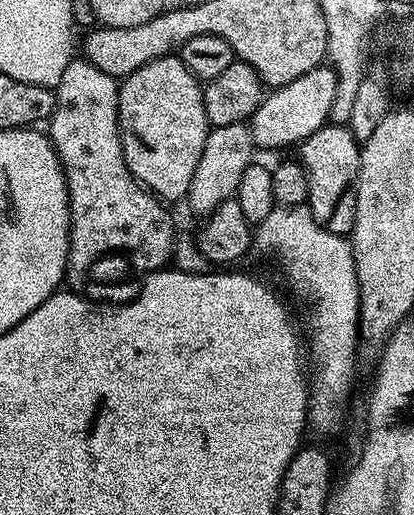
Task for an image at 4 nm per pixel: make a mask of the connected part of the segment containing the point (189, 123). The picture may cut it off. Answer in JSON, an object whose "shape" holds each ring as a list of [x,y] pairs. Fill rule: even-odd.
{"shape":[[[179,56],[150,60],[119,83],[118,116],[126,168],[144,189],[165,203],[187,199],[210,129],[204,86]]]}

